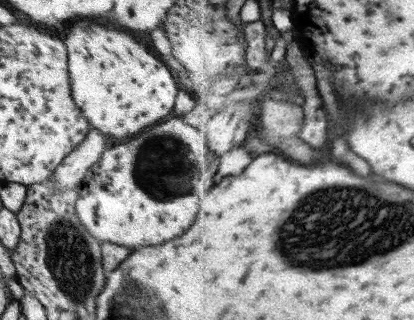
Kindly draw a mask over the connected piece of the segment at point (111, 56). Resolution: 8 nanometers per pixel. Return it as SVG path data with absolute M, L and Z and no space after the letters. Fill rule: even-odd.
M74 21L70 23L70 29L66 29L66 35L64 35L64 43L66 43L67 51L67 70L69 75L70 95L74 100L74 103L79 107L79 113L87 119L90 127L102 132L108 139L126 139L127 135L135 136L140 133L145 127L150 127L152 124L160 122L166 117L169 117L174 107L175 95L177 94L178 85L172 76L170 71L166 69L166 65L160 59L152 56L150 51L146 49L135 35L130 35L128 31L122 31L122 29L116 29L116 27L108 27L108 25L100 25L100 23L94 23L94 21Z

